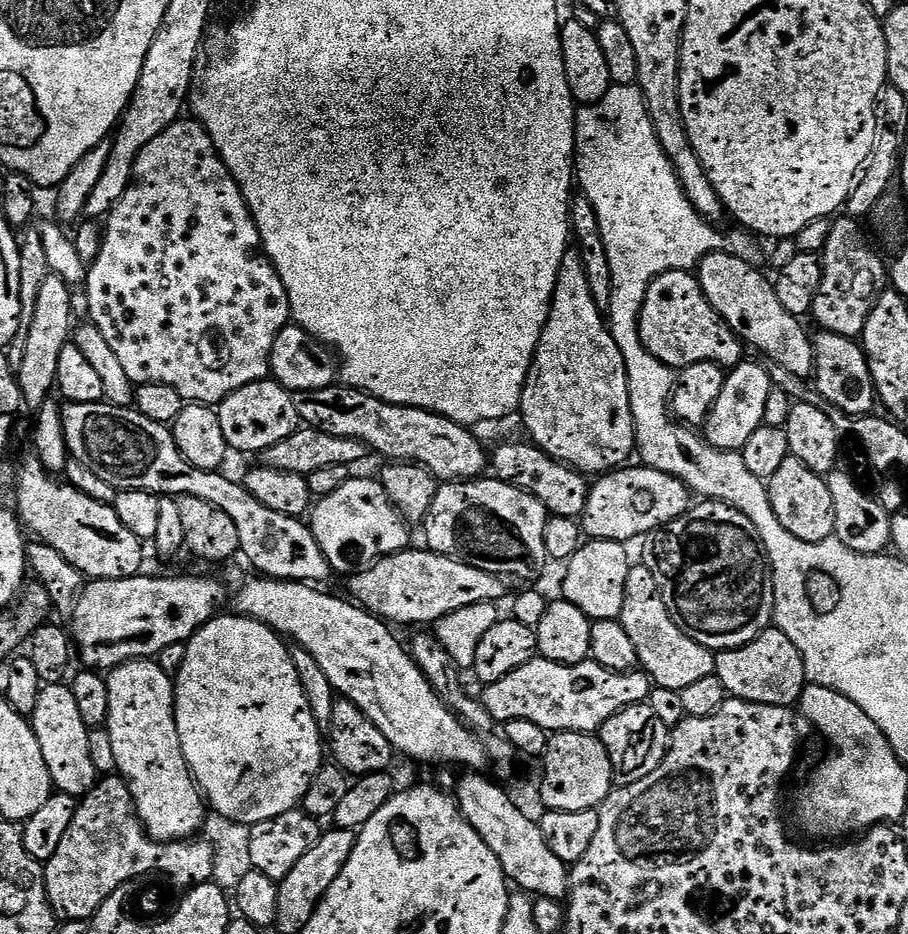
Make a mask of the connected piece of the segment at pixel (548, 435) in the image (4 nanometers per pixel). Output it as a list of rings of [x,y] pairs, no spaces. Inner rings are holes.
[[[569,250],[562,258],[548,321],[542,330],[542,338],[520,395],[518,416],[524,419],[524,428],[532,435],[529,436],[531,443],[547,456],[581,474],[603,474],[627,465],[628,455],[636,448],[638,429],[630,406],[626,362],[622,358],[622,350],[618,350],[618,342],[614,342],[605,313],[598,310],[594,294],[590,294],[586,270],[579,252],[575,250]]]

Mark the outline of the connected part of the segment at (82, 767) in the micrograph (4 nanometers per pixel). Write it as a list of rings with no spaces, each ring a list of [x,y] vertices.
[[[67,683],[46,684],[38,694],[38,706],[34,706],[34,714],[30,717],[34,734],[38,738],[38,746],[42,748],[42,758],[46,758],[46,770],[50,770],[52,787],[57,793],[82,798],[93,788],[98,779],[94,770],[94,762],[90,762],[90,738],[86,722],[82,722],[82,714],[74,703],[74,694]]]

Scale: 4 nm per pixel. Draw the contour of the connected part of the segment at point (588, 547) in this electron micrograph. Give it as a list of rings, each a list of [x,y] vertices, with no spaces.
[[[588,540],[581,543],[578,551],[566,561],[565,568],[568,569],[564,572],[563,599],[570,601],[574,606],[578,606],[578,610],[582,610],[582,614],[586,614],[588,619],[593,622],[598,620],[619,620],[622,614],[622,602],[626,596],[626,574],[630,574],[632,569],[626,549],[627,547],[624,544],[610,542],[609,540]]]

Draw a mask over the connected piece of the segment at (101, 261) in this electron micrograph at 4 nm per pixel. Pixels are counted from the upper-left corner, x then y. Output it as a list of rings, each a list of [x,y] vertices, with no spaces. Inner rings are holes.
[[[181,118],[176,123],[170,125],[162,134],[158,134],[158,138],[154,138],[154,142],[150,142],[150,146],[146,146],[146,150],[142,150],[142,154],[138,154],[138,162],[136,163],[136,175],[132,185],[126,190],[126,194],[118,202],[118,206],[114,211],[108,213],[106,217],[106,227],[103,229],[104,245],[98,254],[98,258],[88,268],[88,278],[86,283],[86,291],[88,290],[88,312],[91,323],[95,324],[98,330],[102,330],[103,336],[106,338],[106,343],[114,349],[114,354],[118,358],[118,363],[126,369],[126,378],[130,378],[133,385],[141,384],[165,384],[166,386],[174,386],[174,390],[178,390],[178,394],[186,402],[193,404],[207,404],[209,406],[219,405],[220,401],[225,400],[229,394],[238,391],[242,386],[253,384],[259,380],[269,379],[270,369],[270,354],[274,350],[274,338],[278,338],[278,334],[284,327],[290,323],[292,311],[290,310],[290,302],[286,294],[286,286],[282,286],[282,278],[278,278],[276,267],[268,261],[264,255],[264,245],[260,242],[258,234],[258,226],[254,222],[251,210],[248,209],[248,204],[244,201],[244,196],[240,193],[240,185],[234,182],[234,178],[230,174],[230,170],[222,162],[222,158],[218,154],[218,150],[214,146],[214,142],[210,138],[210,134],[202,127],[200,121],[195,118]]]

